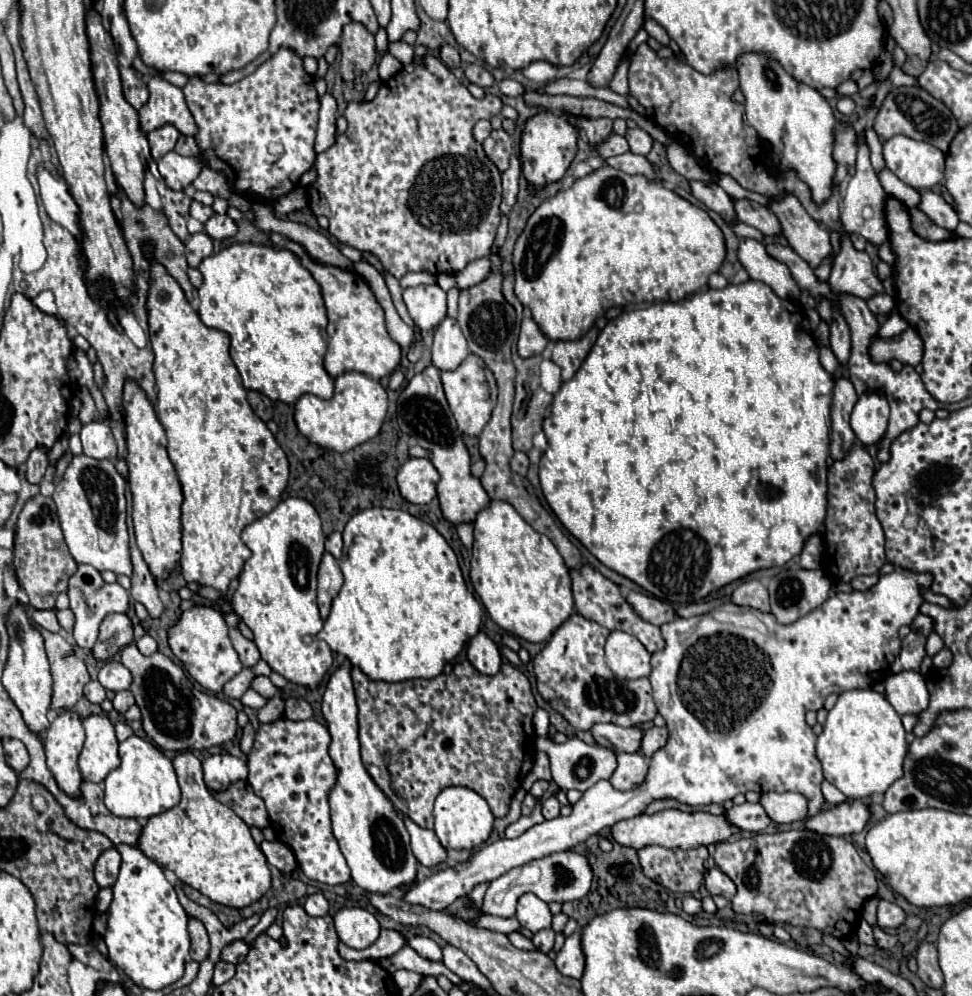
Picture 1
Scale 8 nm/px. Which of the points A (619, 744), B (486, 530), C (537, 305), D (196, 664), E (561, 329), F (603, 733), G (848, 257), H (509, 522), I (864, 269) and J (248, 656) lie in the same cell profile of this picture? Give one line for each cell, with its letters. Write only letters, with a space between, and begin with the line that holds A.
A F
B H
C E
D
G I
J

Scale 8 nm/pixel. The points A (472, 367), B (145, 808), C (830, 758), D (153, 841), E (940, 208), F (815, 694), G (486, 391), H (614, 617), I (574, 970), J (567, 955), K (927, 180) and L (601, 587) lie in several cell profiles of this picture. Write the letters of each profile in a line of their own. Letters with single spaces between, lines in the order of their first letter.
A G
B
C
D
E
F
H L
I J
K

